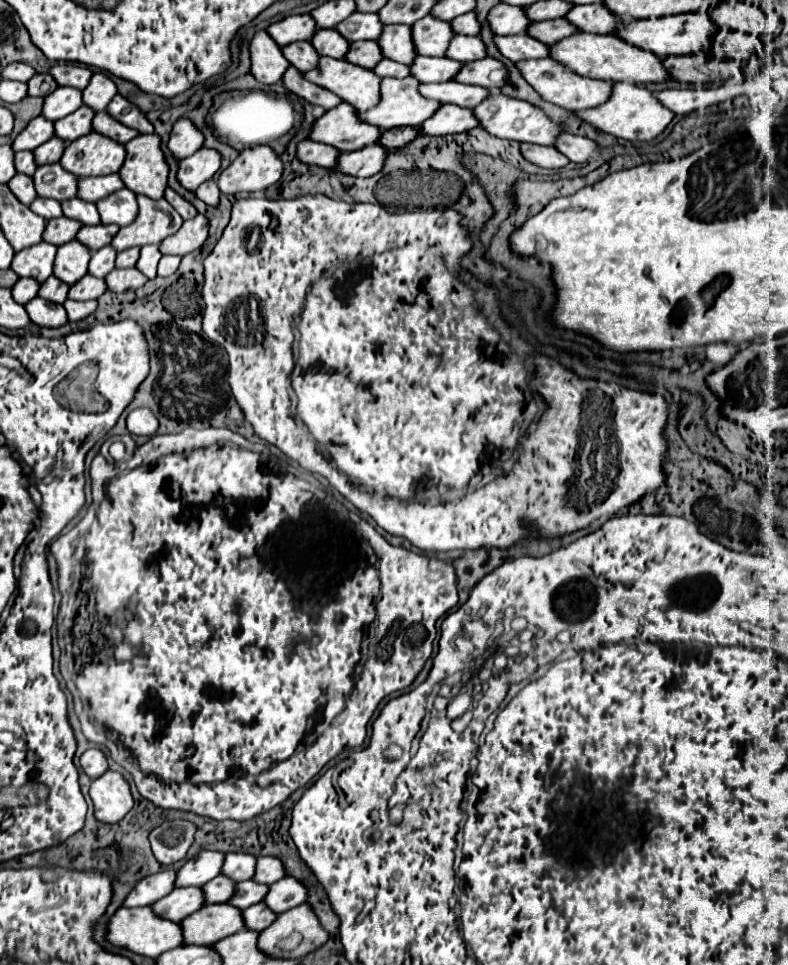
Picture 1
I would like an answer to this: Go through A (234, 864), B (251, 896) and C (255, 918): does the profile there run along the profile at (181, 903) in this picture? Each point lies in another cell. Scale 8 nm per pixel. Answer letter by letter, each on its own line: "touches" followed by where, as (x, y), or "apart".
A: apart
B: apart
C: apart

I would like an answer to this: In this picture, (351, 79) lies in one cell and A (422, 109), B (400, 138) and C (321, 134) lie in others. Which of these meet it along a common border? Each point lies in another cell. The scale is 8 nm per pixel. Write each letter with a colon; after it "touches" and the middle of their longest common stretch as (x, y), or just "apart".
A: touches (377, 102)
B: apart
C: touches (351, 105)

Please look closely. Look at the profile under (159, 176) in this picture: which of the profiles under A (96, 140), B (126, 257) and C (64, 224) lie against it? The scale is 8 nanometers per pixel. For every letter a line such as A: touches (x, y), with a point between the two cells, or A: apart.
A: touches (124, 159)
B: apart
C: apart

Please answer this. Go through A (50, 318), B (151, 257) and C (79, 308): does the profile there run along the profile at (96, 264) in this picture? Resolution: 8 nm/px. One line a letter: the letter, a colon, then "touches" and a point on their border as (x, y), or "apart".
A: apart
B: apart
C: apart

